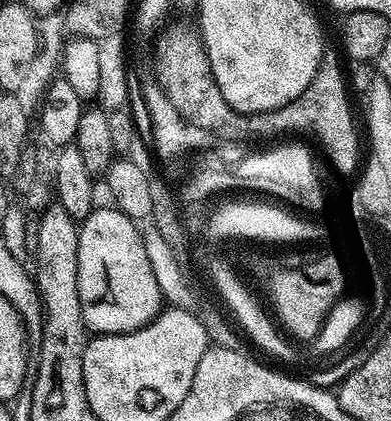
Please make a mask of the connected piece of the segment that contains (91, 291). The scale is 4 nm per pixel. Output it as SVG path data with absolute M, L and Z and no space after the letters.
M116 207L109 209L94 208L87 220L80 222L77 238L77 278L79 279L79 303L83 307L83 319L94 334L130 333L148 325L158 313L162 312L163 291L156 282L151 262L144 246L144 236L138 222L123 215Z

